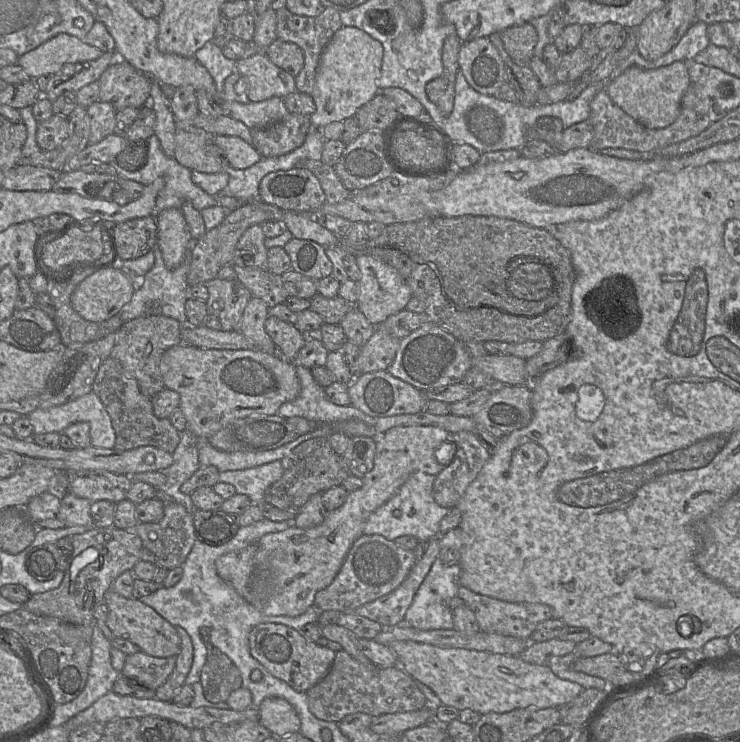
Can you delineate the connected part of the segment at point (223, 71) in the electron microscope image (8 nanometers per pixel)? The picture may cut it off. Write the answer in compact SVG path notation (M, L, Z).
M212 40L197 50L194 58L210 73L219 100L222 100L225 80L235 71L236 62L226 58Z

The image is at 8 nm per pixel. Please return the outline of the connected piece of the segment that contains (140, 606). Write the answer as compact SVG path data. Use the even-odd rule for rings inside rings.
M112 589L105 593L104 604L108 607L108 617L105 623L114 637L129 640L137 645L142 652L153 657L176 657L179 654L181 640L176 628L151 607L139 599L125 598Z

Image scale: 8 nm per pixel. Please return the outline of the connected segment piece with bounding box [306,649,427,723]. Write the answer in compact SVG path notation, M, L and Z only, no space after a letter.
M344 649L336 652L328 674L310 688L306 695L309 710L314 716L335 723L355 713L377 717L384 714L417 711L427 706L426 697L417 687L415 679L407 674L399 663L390 668L368 668Z

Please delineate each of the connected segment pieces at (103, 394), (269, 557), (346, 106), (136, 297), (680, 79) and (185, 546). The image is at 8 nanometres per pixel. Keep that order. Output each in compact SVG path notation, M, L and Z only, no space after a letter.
M109 357L100 365L92 392L100 398L110 416L115 431L115 449L131 450L153 446L174 453L180 441L179 431L168 419L154 415L151 399L141 393L136 380L126 374L118 361Z
M397 426L373 439L376 441L373 469L362 478L363 484L359 489L348 492L342 506L328 512L325 520L318 526L303 529L291 525L286 530L268 533L258 540L255 568L247 593L243 597L246 602L267 616L296 617L315 606L317 592L333 582L352 544L364 534L364 525L369 516L390 500L414 472L421 471L436 477L442 471L444 466L437 460L436 452L444 443L451 443L452 433L434 426Z
M341 27L326 45L322 52L312 97L316 110L310 116L312 125L322 129L332 122L343 122L345 119L355 117L358 110L372 100L379 93L378 80L383 60L382 44L369 34L356 27Z
M155 246L153 249L155 262L153 267L141 278L130 299L119 312L122 322L147 315L163 315L176 319L181 325L187 326L185 314L185 302L188 297L189 286L187 276L191 262L191 247L187 250L182 262L173 270L167 269L164 265L160 249Z
M676 61L653 70L629 67L608 83L606 91L612 102L639 124L649 129L662 129L678 118L689 84L690 77L684 61Z
M174 500L164 501L164 515L159 522L139 522L133 531L141 538L143 547L149 549L157 558L157 566L171 570L182 567L195 541L193 515Z

